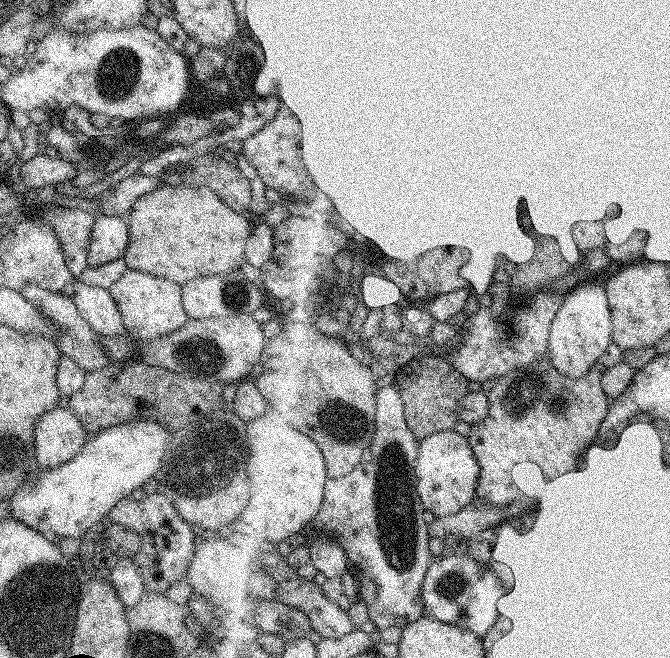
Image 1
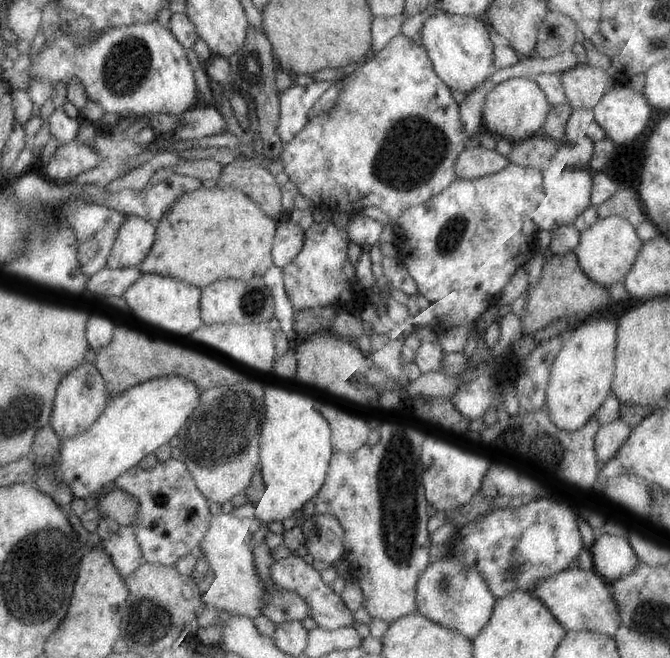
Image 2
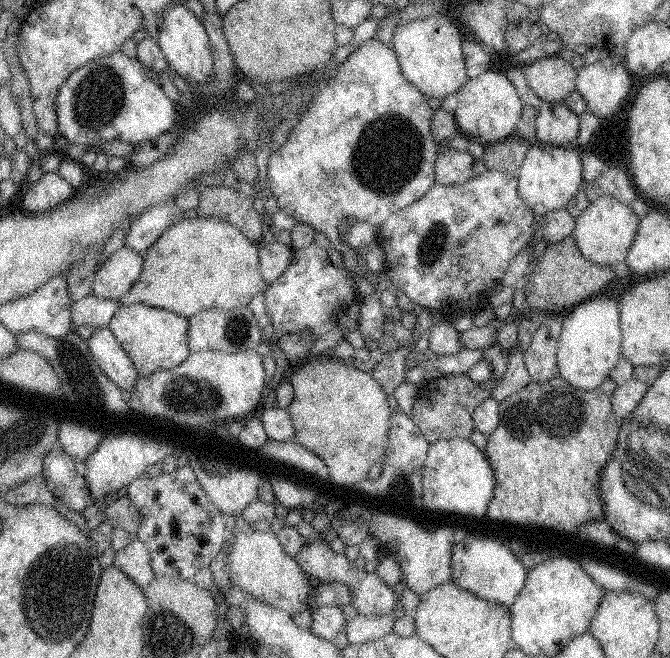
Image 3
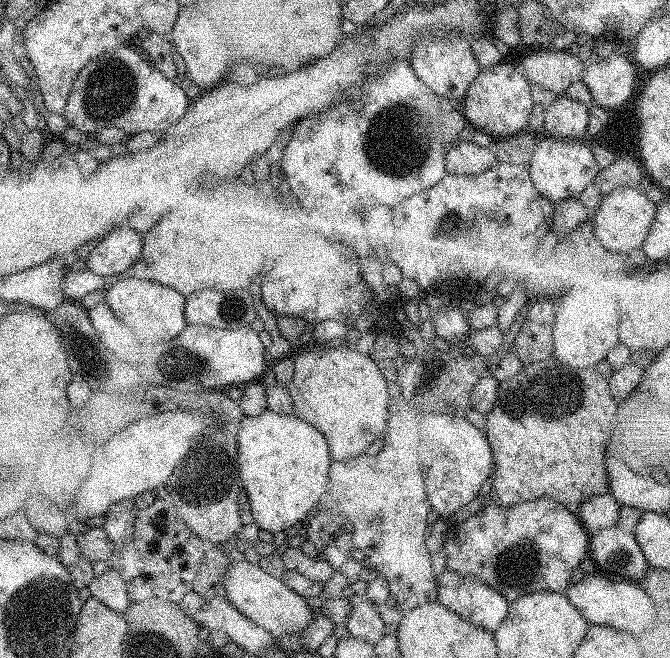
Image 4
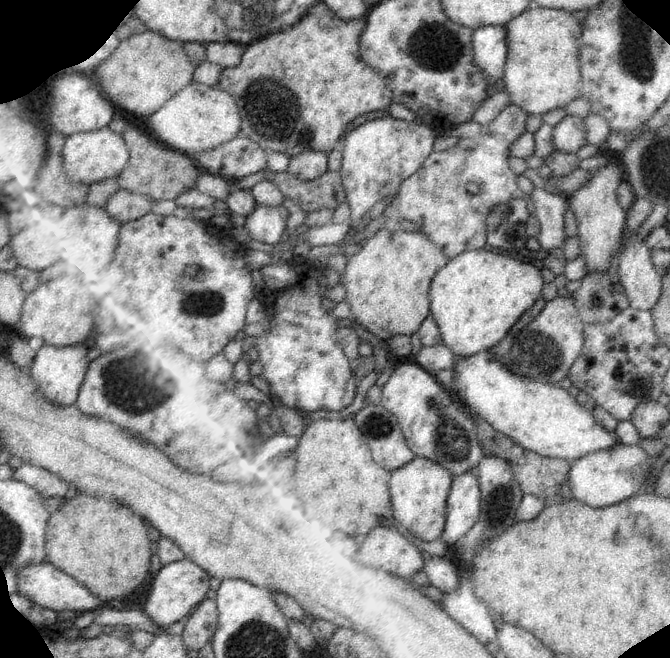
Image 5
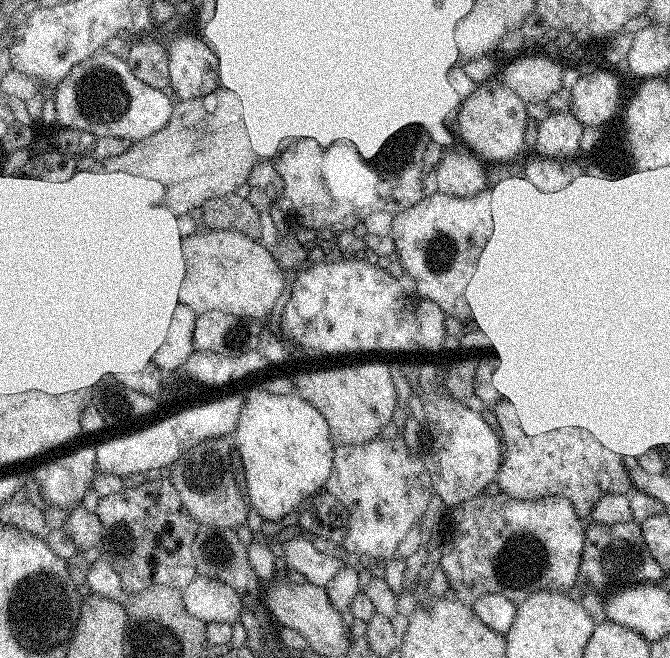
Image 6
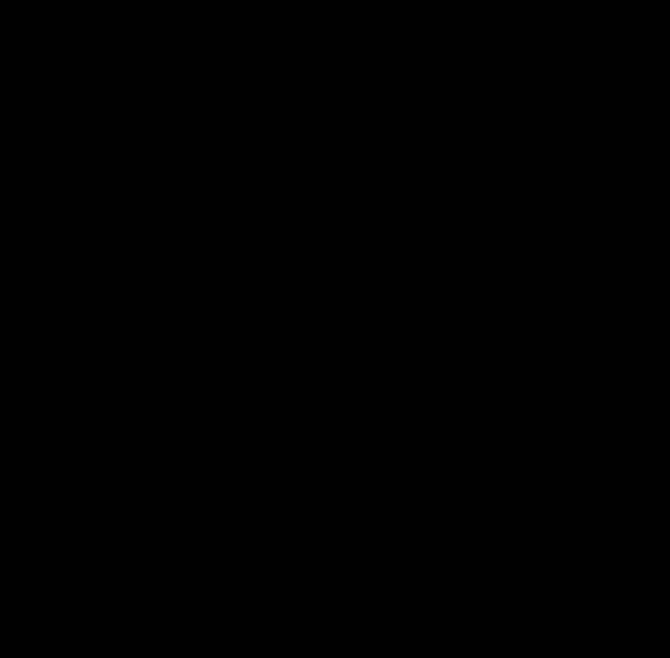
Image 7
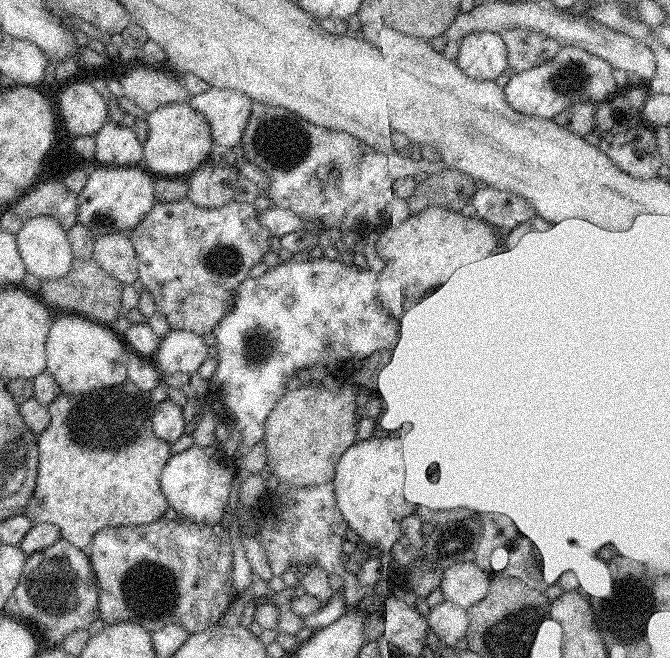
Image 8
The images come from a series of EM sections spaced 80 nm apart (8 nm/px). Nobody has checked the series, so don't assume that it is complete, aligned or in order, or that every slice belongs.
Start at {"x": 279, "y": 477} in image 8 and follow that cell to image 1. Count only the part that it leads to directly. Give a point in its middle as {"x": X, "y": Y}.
{"x": 330, "y": 396}

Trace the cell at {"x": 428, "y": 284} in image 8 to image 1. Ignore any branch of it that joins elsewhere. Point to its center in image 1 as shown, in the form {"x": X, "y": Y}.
{"x": 182, "y": 232}

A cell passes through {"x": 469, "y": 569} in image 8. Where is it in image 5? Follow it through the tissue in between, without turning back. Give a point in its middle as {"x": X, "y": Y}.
{"x": 640, "y": 280}

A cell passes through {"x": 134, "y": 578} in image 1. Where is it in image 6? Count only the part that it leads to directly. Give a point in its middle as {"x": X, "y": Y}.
{"x": 102, "y": 580}

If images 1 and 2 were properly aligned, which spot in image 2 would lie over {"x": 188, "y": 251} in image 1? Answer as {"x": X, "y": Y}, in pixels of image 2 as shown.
{"x": 212, "y": 250}

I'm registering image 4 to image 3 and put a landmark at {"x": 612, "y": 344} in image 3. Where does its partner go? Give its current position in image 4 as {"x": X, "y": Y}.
{"x": 610, "y": 324}

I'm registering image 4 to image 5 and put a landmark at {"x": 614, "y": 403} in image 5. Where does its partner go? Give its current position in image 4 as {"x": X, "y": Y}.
{"x": 120, "y": 522}

